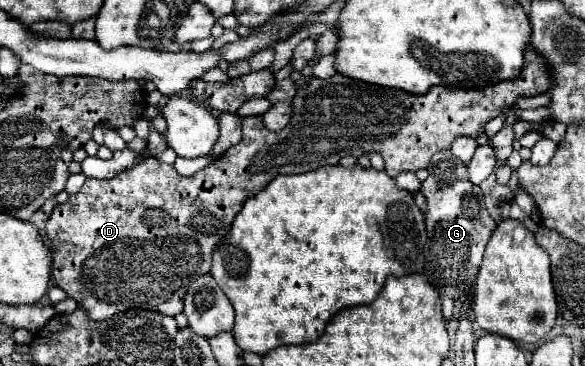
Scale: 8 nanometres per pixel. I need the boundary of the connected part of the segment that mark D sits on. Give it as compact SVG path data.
M526 49L526 65L518 79L502 81L484 89L432 87L426 95L412 95L400 89L360 83L340 73L330 79L310 77L292 101L292 119L286 129L276 133L268 131L258 115L244 119L242 141L218 157L216 163L200 169L192 177L178 175L174 165L168 165L158 157L142 157L136 165L116 173L112 179L88 177L80 193L70 195L64 205L56 205L52 217L46 221L46 237L52 247L52 279L68 293L68 297L84 307L94 321L106 321L128 309L150 309L174 317L182 313L190 281L210 273L212 251L226 239L244 201L262 191L274 177L306 173L324 165L338 165L346 155L360 157L370 151L384 157L386 173L390 177L404 171L416 173L418 169L428 167L434 153L450 149L456 137L478 137L484 133L484 125L504 109L512 107L518 95L532 97L544 93L550 87L548 77L544 61L532 49Z

